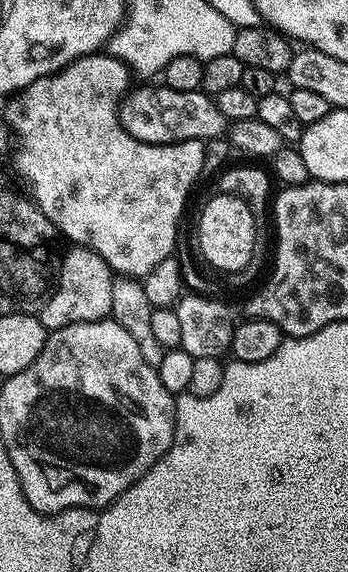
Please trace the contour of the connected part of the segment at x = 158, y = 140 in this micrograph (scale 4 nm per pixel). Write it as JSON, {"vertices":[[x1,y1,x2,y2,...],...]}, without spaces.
{"vertices":[[137,89,122,100,119,110,121,125,135,139,148,145,174,145,180,141,203,141,224,138,227,122,216,100,208,93,158,89]]}

